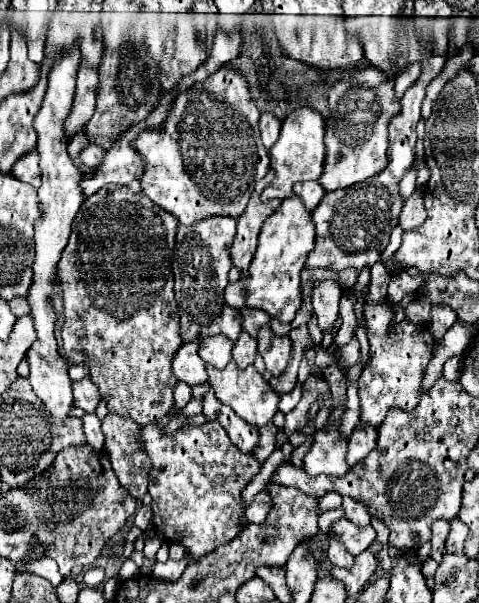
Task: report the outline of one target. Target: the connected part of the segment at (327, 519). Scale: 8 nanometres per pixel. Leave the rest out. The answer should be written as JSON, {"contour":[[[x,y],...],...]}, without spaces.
{"contour":[[[331,509],[331,511],[325,511],[325,513],[322,513],[321,517],[319,517],[319,531],[322,534],[319,536],[325,536],[329,530],[329,525],[331,525],[333,521],[337,521],[339,517],[343,517],[343,509]]]}

